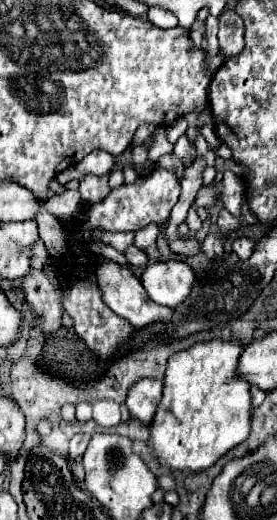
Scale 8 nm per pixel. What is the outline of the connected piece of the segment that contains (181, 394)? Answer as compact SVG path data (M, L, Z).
M200 342L168 358L164 394L148 424L148 446L154 460L172 472L200 472L214 466L224 454L250 434L250 384L236 378L242 348L236 342Z

